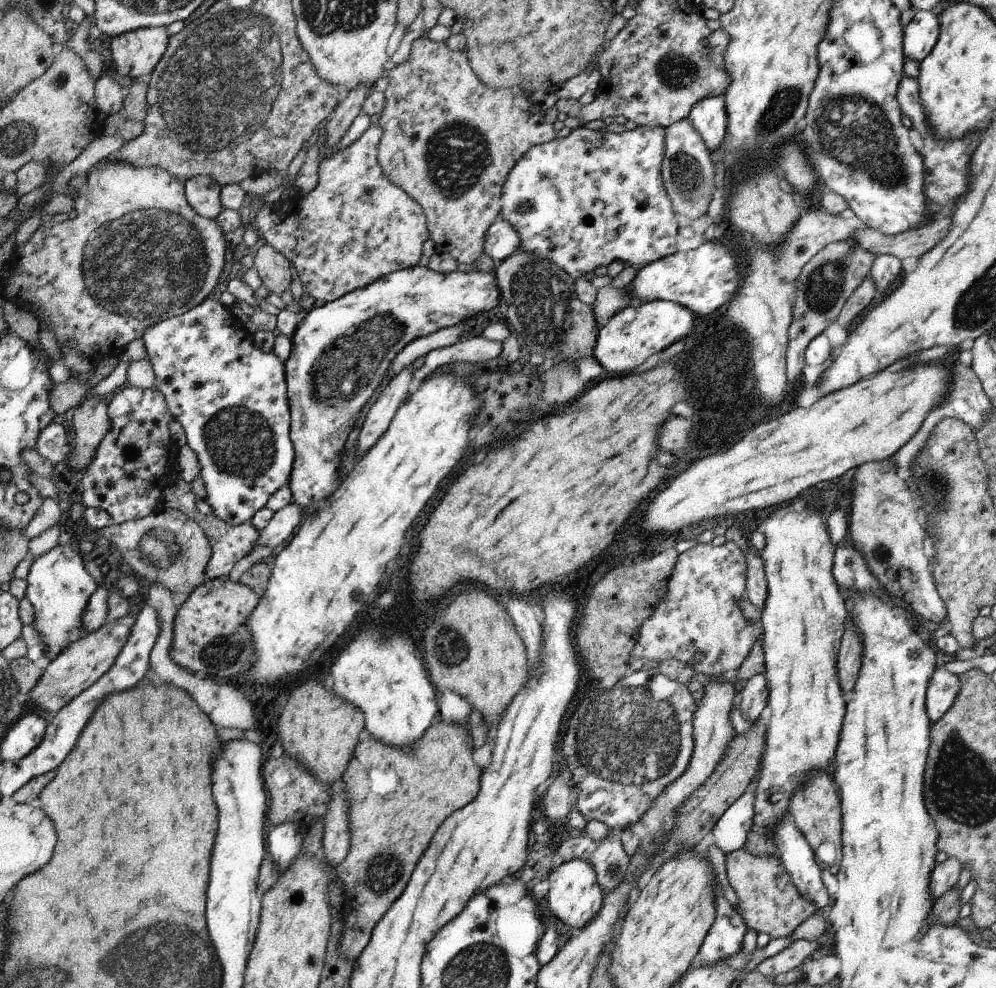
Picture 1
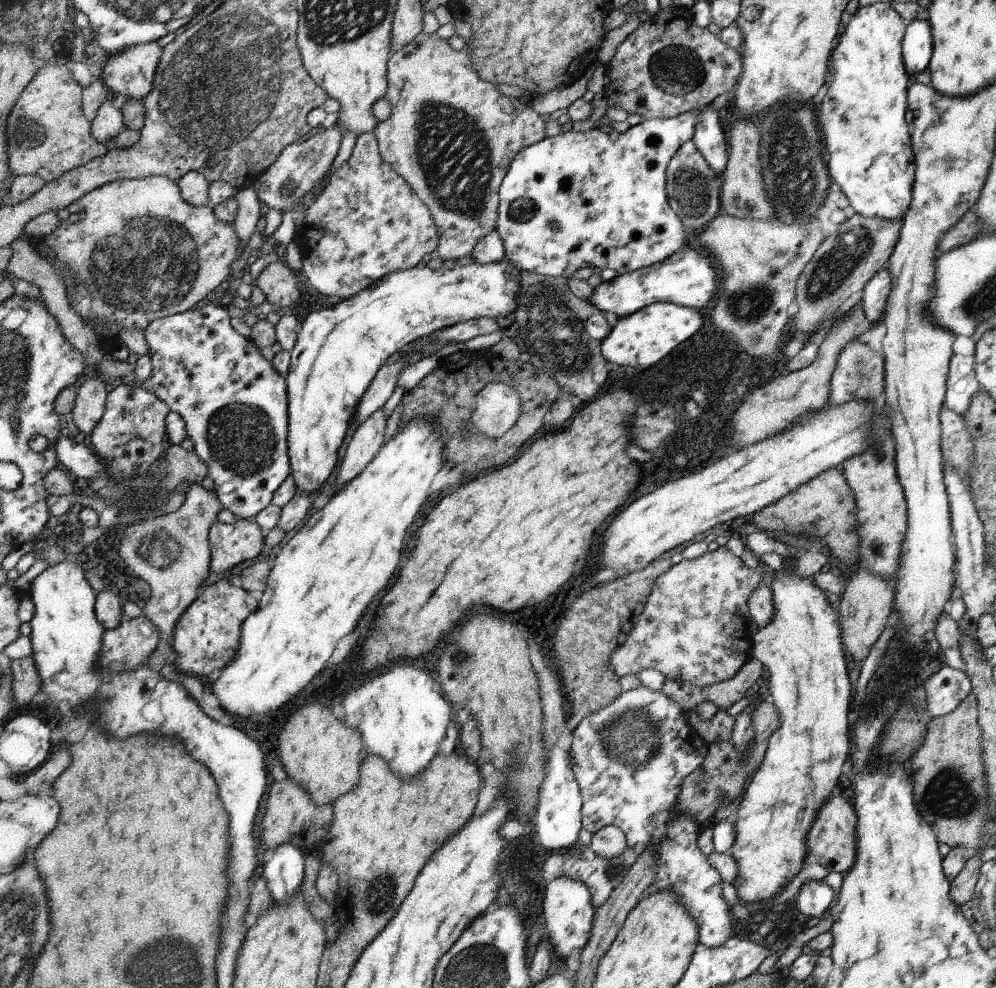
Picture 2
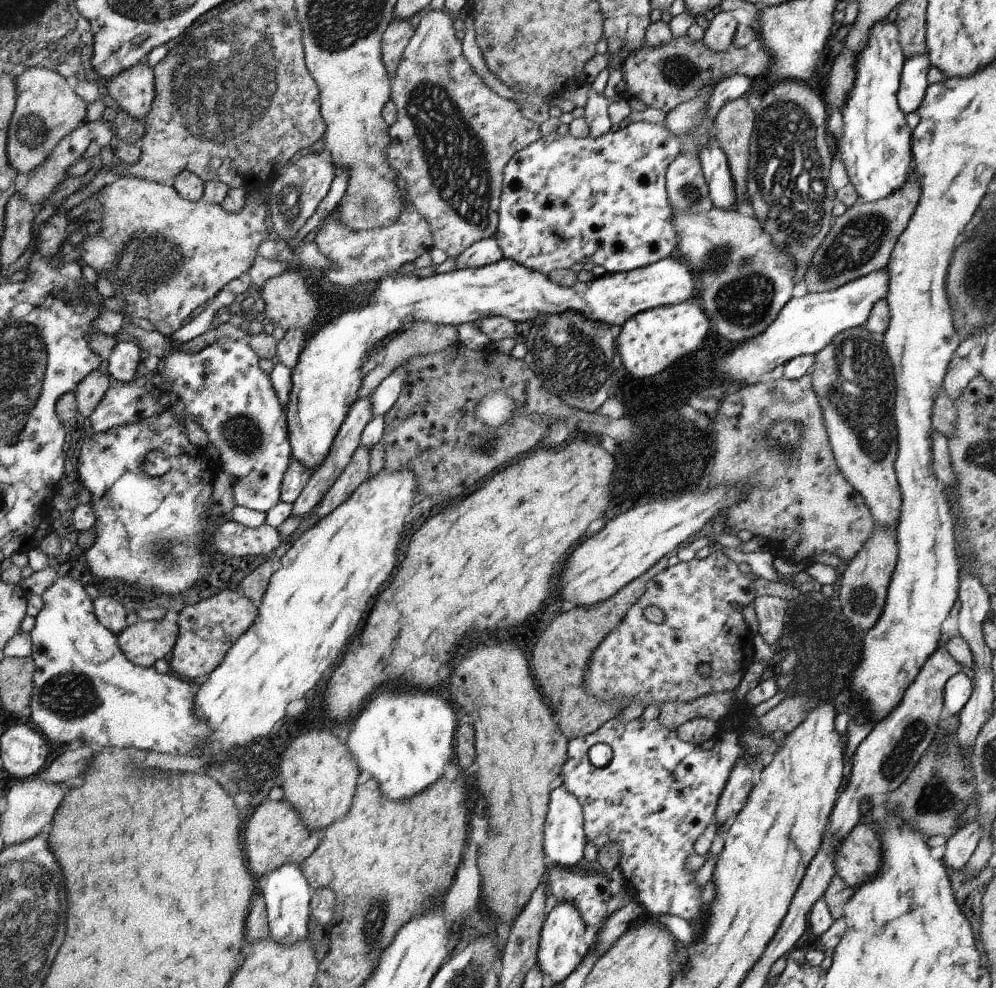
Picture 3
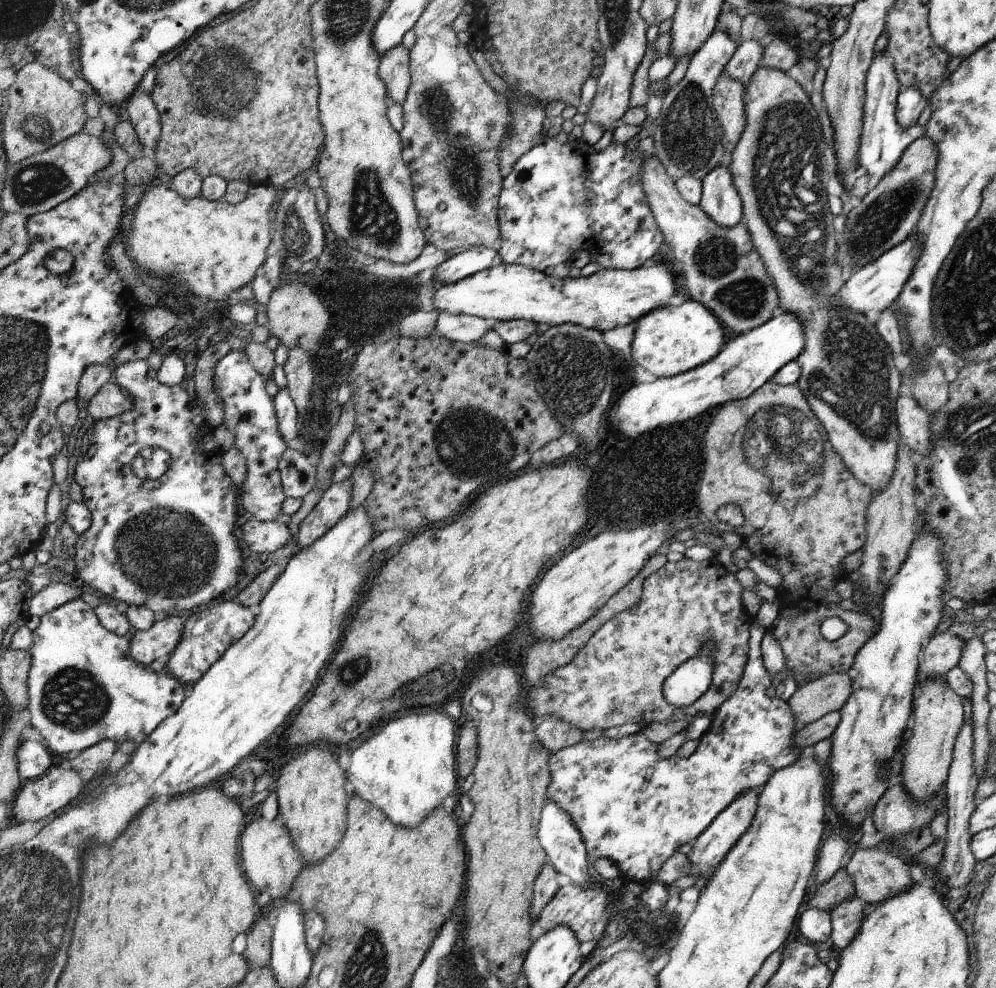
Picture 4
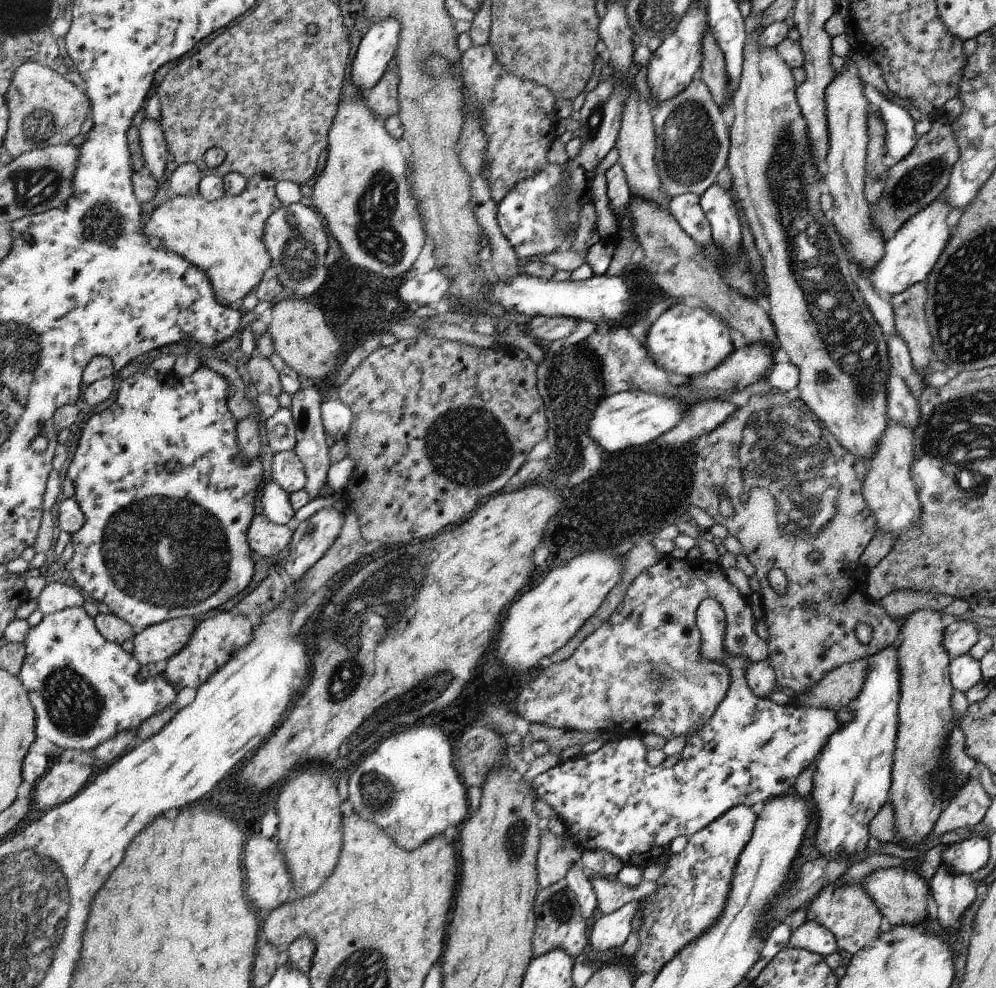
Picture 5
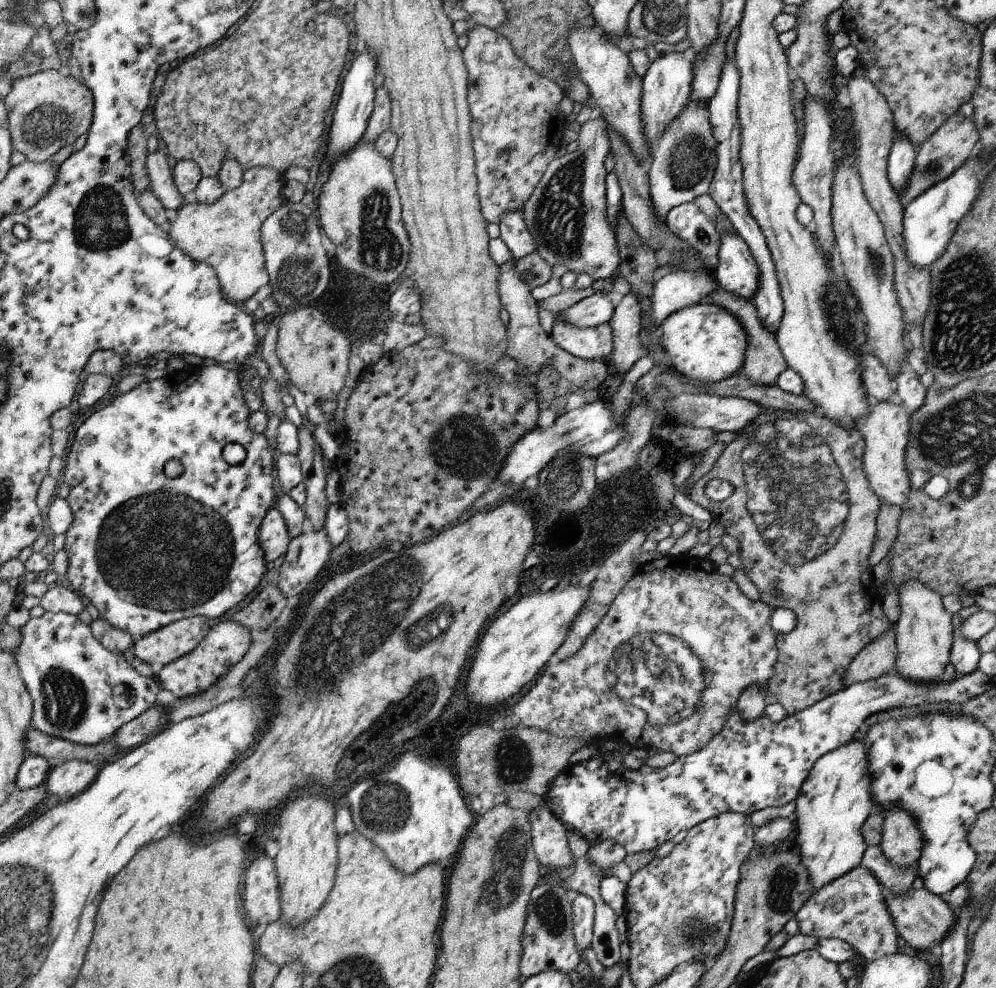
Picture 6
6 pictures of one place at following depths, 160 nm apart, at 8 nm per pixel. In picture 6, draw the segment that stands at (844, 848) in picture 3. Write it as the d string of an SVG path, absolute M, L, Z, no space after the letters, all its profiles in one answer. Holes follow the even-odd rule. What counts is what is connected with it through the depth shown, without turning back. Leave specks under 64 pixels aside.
M924 887L918 890L910 888L901 895L890 896L888 906L895 918L897 929L901 938L906 940L913 950L928 950L934 944L941 943L957 922L956 910L945 901L945 898Z

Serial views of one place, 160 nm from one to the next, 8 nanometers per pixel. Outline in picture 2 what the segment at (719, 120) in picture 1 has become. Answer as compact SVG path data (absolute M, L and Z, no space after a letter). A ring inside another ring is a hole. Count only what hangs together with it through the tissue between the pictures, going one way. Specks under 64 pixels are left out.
M714 105L702 110L702 114L698 116L693 142L699 154L704 156L706 164L721 176L726 169L728 148L726 148L724 130L718 122L718 110Z

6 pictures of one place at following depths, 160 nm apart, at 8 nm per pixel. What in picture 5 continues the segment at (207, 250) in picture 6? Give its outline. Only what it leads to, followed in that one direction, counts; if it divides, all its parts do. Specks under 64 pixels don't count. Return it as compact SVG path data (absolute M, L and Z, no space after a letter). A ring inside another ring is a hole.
M256 174L247 180L246 189L240 196L223 195L214 201L199 195L166 198L153 210L144 234L164 250L204 270L220 303L238 302L248 296L254 286L258 287L270 268L270 254L264 244L264 224L281 208L274 192L276 184L274 178Z

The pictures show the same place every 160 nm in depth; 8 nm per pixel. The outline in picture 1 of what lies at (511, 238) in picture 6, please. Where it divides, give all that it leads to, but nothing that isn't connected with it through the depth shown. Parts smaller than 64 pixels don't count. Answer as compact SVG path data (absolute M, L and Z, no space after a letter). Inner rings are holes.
M580 126L569 136L553 138L524 154L503 186L499 217L515 227L520 237L519 250L551 261L572 278L584 277L614 260L642 269L673 255L680 226L662 173L667 128L637 126L619 134Z

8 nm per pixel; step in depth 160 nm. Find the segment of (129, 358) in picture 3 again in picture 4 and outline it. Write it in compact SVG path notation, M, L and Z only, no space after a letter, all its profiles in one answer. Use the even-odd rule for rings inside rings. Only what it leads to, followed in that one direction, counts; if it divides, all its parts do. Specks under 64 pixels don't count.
M146 359L129 361L118 368L114 368L114 380L118 384L124 385L124 390L128 391L133 401L133 407L129 411L120 414L120 416L97 421L94 428L87 430L83 436L80 447L81 456L78 458L78 464L75 468L75 480L83 489L83 502L93 512L93 525L89 531L86 531L78 538L72 558L72 565L74 572L79 572L81 584L85 588L100 592L105 596L110 596L118 602L126 602L128 606L133 604L134 606L145 606L150 608L157 617L162 617L172 614L184 614L184 610L200 610L202 604L210 603L210 600L214 600L214 598L218 600L218 596L222 596L226 590L230 590L230 588L234 588L238 584L238 578L240 578L240 572L242 572L244 564L242 564L242 552L240 552L240 546L238 546L238 538L234 536L234 528L236 528L236 522L238 522L238 504L236 504L238 488L234 486L228 470L223 465L224 452L216 443L216 439L214 439L214 429L206 421L204 410L200 406L197 395L193 400L194 406L190 406L192 398L190 398L190 394L188 394L184 387L180 385L166 386L157 378L148 378L149 368L149 362ZM146 447L166 448L171 456L168 470L160 478L153 481L138 478L132 470L131 462L134 460L134 457Z

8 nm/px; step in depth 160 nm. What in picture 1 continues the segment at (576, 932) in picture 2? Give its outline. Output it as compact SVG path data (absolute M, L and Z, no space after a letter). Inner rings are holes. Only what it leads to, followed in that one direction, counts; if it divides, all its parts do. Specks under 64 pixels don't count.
M572 859L563 862L554 870L546 873L546 876L550 884L547 895L548 908L558 920L571 926L573 932L584 929L587 923L592 922L602 910L604 903L603 889L599 885L593 866L588 861Z

